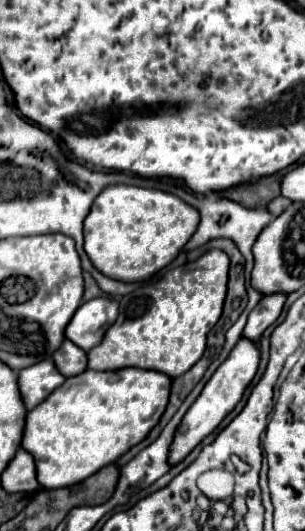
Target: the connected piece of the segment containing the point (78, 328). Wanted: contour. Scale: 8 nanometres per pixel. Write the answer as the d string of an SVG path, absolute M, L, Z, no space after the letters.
M106 296L94 298L90 302L84 302L76 310L70 324L66 326L64 336L70 342L78 344L78 348L88 352L102 340L104 332L110 328L110 324L114 324L116 316L118 316L118 304L114 300Z

